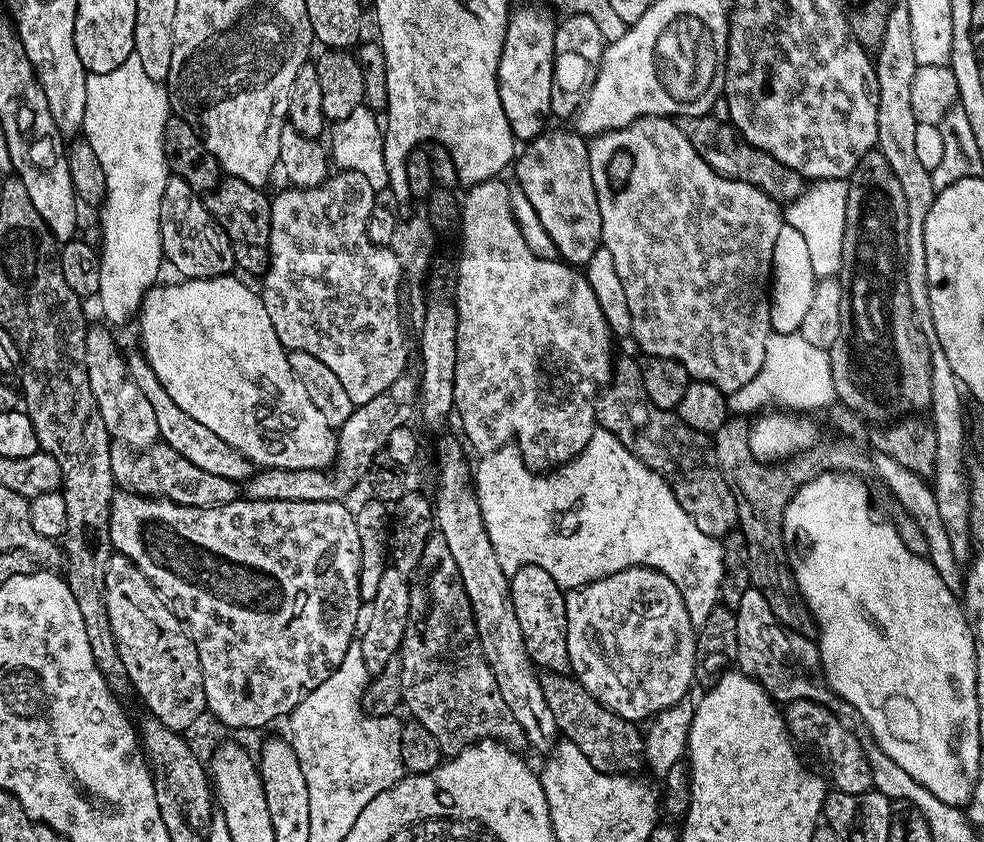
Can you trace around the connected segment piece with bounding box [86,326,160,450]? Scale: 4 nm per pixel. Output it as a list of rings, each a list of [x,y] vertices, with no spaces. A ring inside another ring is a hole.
[[[89,327],[86,334],[86,366],[90,378],[90,390],[94,390],[94,398],[98,402],[98,410],[102,414],[102,422],[106,422],[106,430],[113,440],[126,442],[133,450],[145,450],[155,444],[160,435],[158,422],[154,418],[154,409],[146,394],[134,386],[134,378],[128,373],[128,361],[125,353],[120,353],[116,340],[107,332],[109,329]]]

